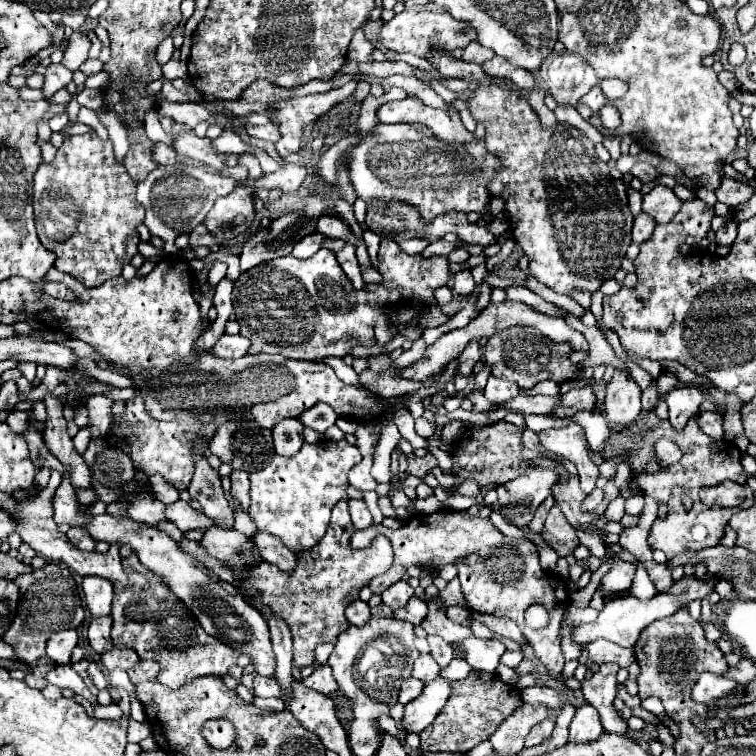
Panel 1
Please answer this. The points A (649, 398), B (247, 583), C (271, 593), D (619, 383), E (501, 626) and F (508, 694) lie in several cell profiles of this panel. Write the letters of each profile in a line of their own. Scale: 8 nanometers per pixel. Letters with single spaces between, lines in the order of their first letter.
A
B C
D
E
F

